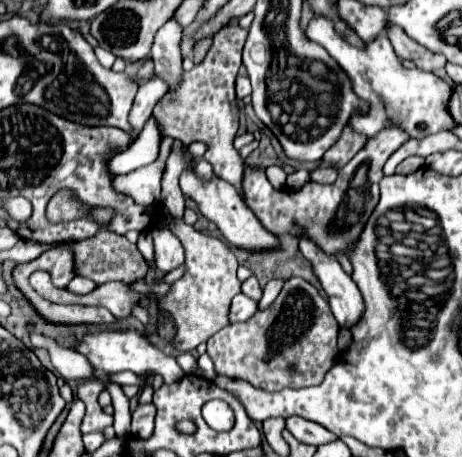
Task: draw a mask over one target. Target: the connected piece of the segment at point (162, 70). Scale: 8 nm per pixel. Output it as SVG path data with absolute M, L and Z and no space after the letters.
M170 18L158 32L152 44L152 60L158 74L164 74L164 78L170 78L170 88L176 86L182 74L182 58L180 58L180 24Z

